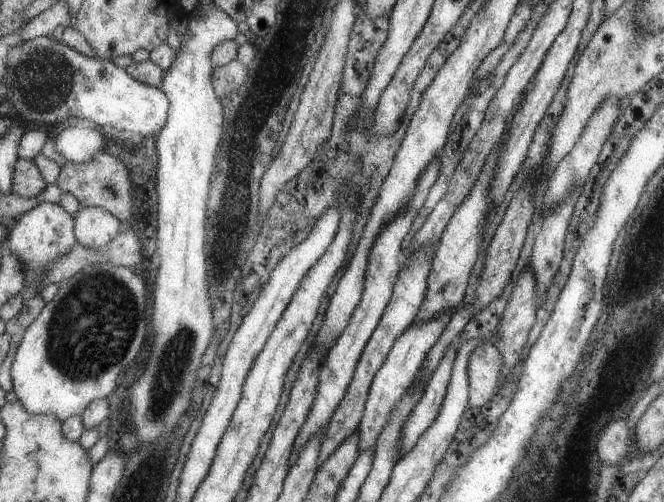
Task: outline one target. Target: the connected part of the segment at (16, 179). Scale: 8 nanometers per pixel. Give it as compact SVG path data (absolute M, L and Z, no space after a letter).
M19 158L15 165L15 174L12 178L12 193L22 198L36 198L46 190L46 182L40 176L40 170L36 168L34 160Z

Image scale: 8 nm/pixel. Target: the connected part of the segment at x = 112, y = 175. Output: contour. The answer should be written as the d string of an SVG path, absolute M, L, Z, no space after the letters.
M100 151L98 154L94 154L94 158L88 162L76 164L76 162L68 160L61 167L56 184L63 192L74 194L82 207L100 207L110 214L116 215L121 223L131 221L132 206L134 206L132 178L130 178L130 170L128 170L126 162L116 156L110 156L110 154Z

